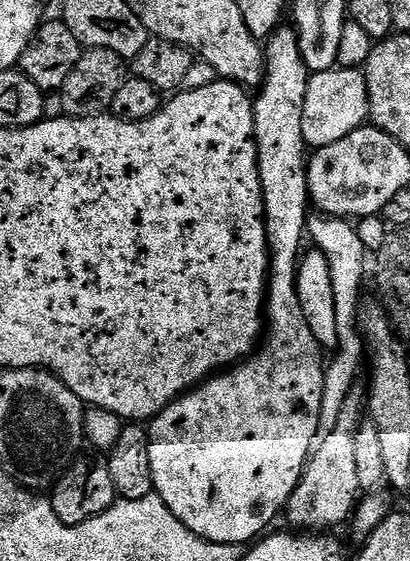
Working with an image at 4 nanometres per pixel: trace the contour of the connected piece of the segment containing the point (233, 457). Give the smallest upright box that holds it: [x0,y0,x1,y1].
[146,26,326,545]

